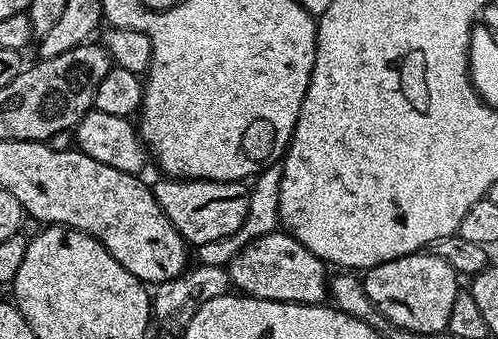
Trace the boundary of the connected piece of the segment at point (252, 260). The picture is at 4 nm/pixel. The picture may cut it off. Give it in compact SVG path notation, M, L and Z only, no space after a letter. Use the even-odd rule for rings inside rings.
M274 231L255 238L230 259L227 272L232 288L246 297L282 301L296 305L319 305L329 292L330 274L325 274L326 262L321 261L303 243L284 231Z

